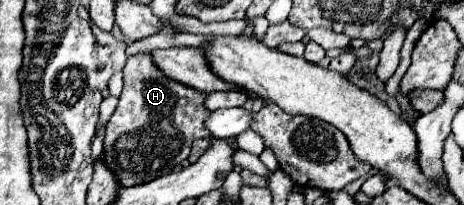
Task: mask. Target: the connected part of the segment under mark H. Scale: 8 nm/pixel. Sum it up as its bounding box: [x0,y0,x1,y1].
[104,53,212,187]

